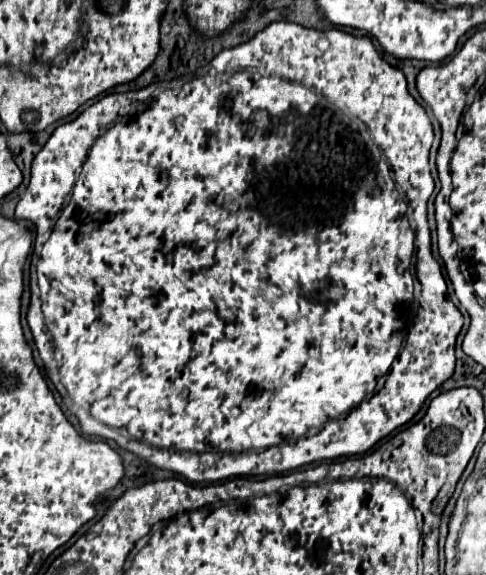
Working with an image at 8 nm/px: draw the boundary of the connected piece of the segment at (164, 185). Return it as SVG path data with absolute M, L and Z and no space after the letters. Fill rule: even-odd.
M276 21L276 23L272 23L272 25L268 25L268 27L266 27L266 29L264 29L264 31L260 31L260 33L258 33L258 35L256 35L256 37L254 37L254 39L250 39L250 41L248 41L248 43L242 43L242 45L238 45L238 47L232 47L232 49L226 49L226 51L222 51L222 53L220 53L220 55L218 55L218 57L216 57L216 59L214 59L214 61L212 61L212 63L210 63L210 65L208 65L208 67L210 67L210 71L214 71L214 69L216 69L216 71L228 71L228 73L218 73L218 75L212 75L212 73L206 73L206 75L200 75L200 77L194 77L194 79L192 79L192 81L188 81L188 83L184 83L184 85L180 85L180 87L170 87L170 89L164 89L164 91L160 91L160 93L158 93L158 87L160 87L160 85L161 85L161 82L157 82L157 83L152 83L152 85L149 85L149 86L148 86L148 87L146 87L146 89L140 89L140 91L130 91L130 93L114 93L114 95L106 95L106 97L104 97L104 99L100 99L100 101L98 101L98 103L94 103L94 105L92 105L92 107L88 107L88 109L86 109L86 111L84 111L84 113L82 113L82 115L80 115L80 117L78 117L78 119L74 119L74 121L70 121L70 123L64 123L64 125L60 125L60 127L58 127L58 129L56 129L56 131L54 131L54 133L52 133L52 135L50 135L50 139L48 139L48 143L46 143L46 147L44 147L44 149L42 149L42 151L40 151L40 153L38 153L38 155L36 155L36 157L34 157L34 161L32 161L32 177L30 177L30 183L28 183L28 189L26 189L26 193L24 193L24 195L22 195L22 197L20 197L20 201L18 201L18 205L16 205L16 219L28 219L28 221L32 221L32 223L34 223L34 225L36 225L36 238L35 238L35 242L34 242L34 253L33 253L33 254L34 254L34 255L35 255L35 256L36 256L36 257L39 257L39 255L40 255L40 253L41 253L41 250L42 250L42 255L40 255L40 261L38 261L38 279L36 279L36 281L32 281L32 283L30 283L30 287L32 287L32 303L30 303L30 311L32 311L32 313L34 313L34 317L32 317L32 319L28 319L28 325L30 325L30 321L34 321L34 323L42 323L42 319L44 319L44 317L46 317L46 327L44 327L44 325L30 325L30 330L31 330L31 333L34 333L34 339L36 339L36 347L38 347L38 351L40 351L40 357L41 357L41 359L42 359L42 361L43 361L43 362L44 362L44 365L46 365L46 369L48 369L48 377L50 377L50 379L52 379L52 381L54 381L54 377L56 377L56 381L54 381L54 382L55 382L55 383L54 383L54 385L55 385L55 388L56 388L56 390L57 390L57 392L58 392L58 393L59 393L59 394L60 394L60 395L62 395L62 396L64 396L64 397L66 397L66 399L70 399L70 397L72 397L72 399L74 399L74 401L76 401L76 403L78 403L78 406L74 406L74 407L75 407L75 408L76 408L76 409L77 409L77 411L74 411L74 414L75 414L75 415L76 415L76 416L77 416L77 417L78 417L78 419L79 419L79 423L80 423L80 426L81 426L81 427L80 427L80 428L81 428L81 431L82 431L82 433L88 433L88 435L96 435L96 437L102 437L102 439L110 439L110 441L114 441L114 443L116 443L116 445L120 445L120 447L124 447L124 449L128 449L128 451L132 451L132 453L136 453L136 455L140 455L140 457L146 457L146 459L148 459L148 461L150 461L150 463L152 463L152 465L156 465L156 467L160 467L160 469L168 469L168 471L174 471L174 473L178 473L178 475L182 475L182 477L186 477L186 479L190 479L190 481L194 481L194 483L204 483L204 481L206 481L206 483L212 483L212 481L222 481L222 479L230 479L230 478L234 478L234 477L242 477L242 476L248 476L248 475L264 475L264 473L270 473L270 475L274 475L274 473L284 473L284 471L292 471L292 469L296 469L296 467L302 467L302 465L308 465L308 463L316 463L316 461L326 461L326 459L336 459L336 457L342 457L342 455L356 455L356 453L364 453L364 451L368 451L368 449L370 449L370 447L372 447L372 445L374 445L374 443L376 443L376 441L378 441L378 439L382 439L382 437L386 437L386 435L388 435L388 433L392 433L392 431L394 431L394 429L398 429L398 427L402 427L402 425L406 425L406 423L408 423L408 421L410 421L410 419L412 419L412 417L414 417L414 415L416 415L416 413L418 413L418 411L420 411L420 407L422 407L422 405L424 405L424 401L426 401L426 399L428 399L428 395L430 395L430 393L432 393L432 391L434 391L434 389L438 389L438 387L440 387L440 385L442 385L442 383L444 383L444 381L446 381L446 379L450 379L450 377L452 377L452 373L454 373L454 361L456 361L456 357L454 357L454 343L456 343L456 337L458 337L458 333L460 333L460 329L462 329L462 323L464 323L464 317L462 317L462 313L460 313L460 311L458 311L458 309L456 309L456 307L454 307L454 303L452 303L452 301L450 301L450 299L448 299L448 293L446 293L446 281L444 281L444 277L442 277L442 269L440 269L440 265L438 265L438 261L436 261L436 259L434 259L434 255L432 255L432 249L430 249L430 229L428 229L428 221L426 221L426 201L428 201L428 197L430 197L430 195L432 195L432 191L434 191L434 181L432 181L432 175L430 175L430 167L428 167L428 151L430 151L430 147L432 147L432 139L434 139L434 133L432 133L432 125L430 125L430 119L428 119L428 117L426 117L426 111L424 111L424 107L422 107L422 105L418 105L418 103L416 103L416 101L414 101L414 99L412 99L412 97L410 97L410 93L408 93L408 89L406 89L406 77L404 77L404 73L402 73L402 71L400 71L400 69L394 69L394 67L392 67L392 65L390 65L390 63L388 63L388 61L384 61L384 59L382 59L382 57L380 57L380 55L378 55L378 53L376 53L376 49L374 49L374 45L372 45L372 43L370 43L370 39L366 39L366 37L352 37L352 35L348 35L348 33L342 33L342 31L338 31L338 29L328 29L328 31L318 31L318 29L308 29L308 27L302 27L302 25L296 25L296 23L288 23L288 21ZM256 69L264 69L264 73L268 73L268 75L260 75L260 73L252 73L252 71L256 71ZM396 185L398 185L398 189L400 189L400 191L402 191L402 193L404 193L404 195L406 195L406 199L408 199L408 205L410 205L410 207L412 207L412 219L414 219L414 223L416 223L416 229L414 229L414 231L416 231L416 257L414 257L414 258L413 258L413 262L412 262L412 264L411 264L411 270L412 270L412 271L413 271L413 275L414 275L414 277L415 277L415 280L414 280L414 279L412 279L412 273L410 273L410 261L412 261L412 253L414 253L414 231L412 231L412 229L410 229L410 223L408 223L408 217L406 217L406 209L408 209L408 205L406 205L406 201L404 201L404 197L402 197L402 193L400 193L400 191L398 191L398 189L396 189ZM386 373L388 373L388 377L386 377L386 383L384 383L384 387L382 387L382 389L380 389L380 391L378 391L378 393L376 393L376 395L374 395L374 397L372 397L372 399L368 399L368 401L364 401L364 399L366 399L366 397L368 397L368 395L370 395L370 393L372 393L372 391L374 391L374 387L376 387L376 383L378 383L378 379L380 379L380 377L384 377L384 375L386 375ZM170 447L212 447L212 449L206 449L206 451L202 451L202 449L170 449Z

